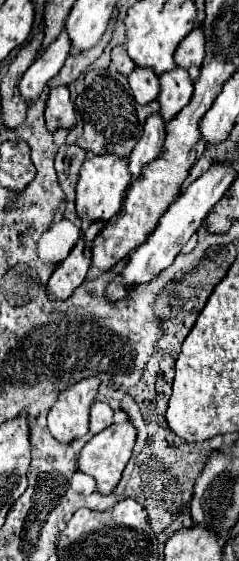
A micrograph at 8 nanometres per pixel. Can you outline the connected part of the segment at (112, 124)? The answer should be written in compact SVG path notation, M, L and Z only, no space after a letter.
M124 46L112 48L112 62L116 64L116 68L122 74L114 66L110 66L106 70L94 68L94 70L86 72L86 76L84 76L84 90L76 98L76 110L78 110L80 118L84 120L84 134L78 140L78 146L82 146L84 150L90 150L94 154L114 152L118 156L128 158L134 144L140 140L146 118L150 114L158 112L158 100L152 100L150 104L140 106L132 98L132 92L128 90L128 76L124 76L124 74L130 74L136 68L136 64L132 62L132 58L128 58L128 52Z

